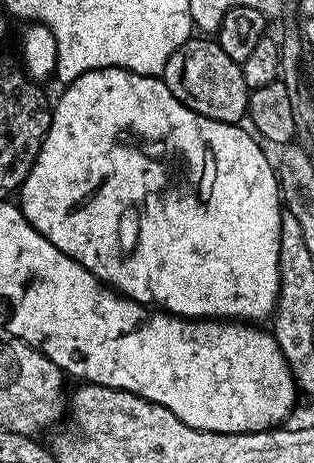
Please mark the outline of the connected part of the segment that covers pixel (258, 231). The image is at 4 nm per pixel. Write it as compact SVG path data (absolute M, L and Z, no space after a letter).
M97 68L80 74L80 78L65 85L61 91L62 97L55 104L53 101L50 125L46 137L42 139L38 157L20 189L20 207L31 226L44 234L44 238L48 238L56 250L68 254L68 258L80 262L80 266L87 268L103 284L138 304L187 318L217 318L239 322L262 322L265 316L267 319L277 302L280 280L277 262L280 260L280 228L284 211L278 190L278 173L271 157L270 160L266 157L267 149L245 127L242 129L238 124L216 122L188 110L188 106L181 104L172 90L168 90L165 82L157 76L141 76L129 72L127 68Z

